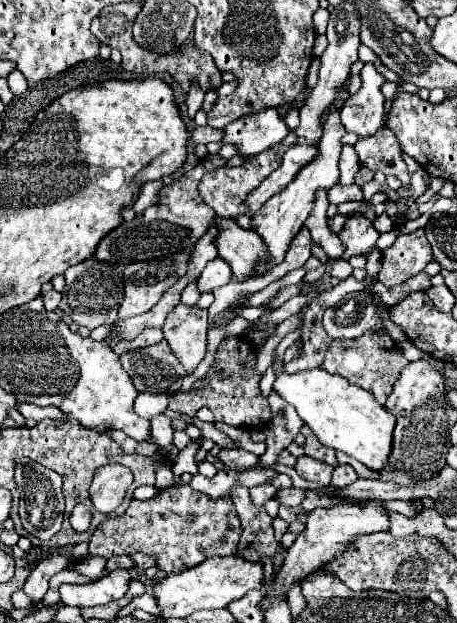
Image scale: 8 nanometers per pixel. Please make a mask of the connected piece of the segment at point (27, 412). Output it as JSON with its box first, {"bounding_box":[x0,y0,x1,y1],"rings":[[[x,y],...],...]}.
{"bounding_box":[16,403,62,421],"rings":[[[18,403],[16,405],[18,411],[22,413],[22,417],[26,419],[32,419],[32,421],[40,421],[40,419],[46,419],[46,417],[62,417],[62,409],[58,407],[38,407],[38,405],[32,405],[32,403]]]}

